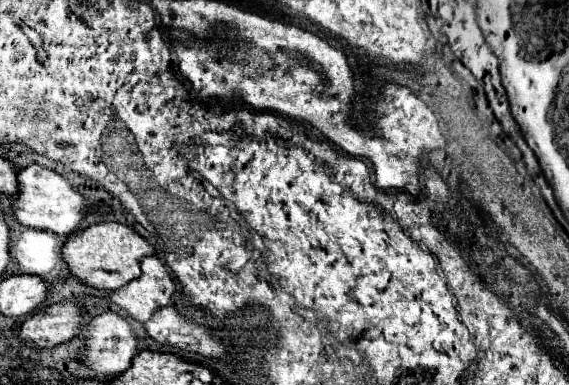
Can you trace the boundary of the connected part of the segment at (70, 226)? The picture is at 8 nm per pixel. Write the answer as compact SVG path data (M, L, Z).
M30 165L18 173L18 183L20 183L20 193L16 201L16 219L18 223L34 229L46 229L58 235L72 235L80 227L80 219L90 211L90 197L82 195L72 187L72 183L46 167L40 165Z

